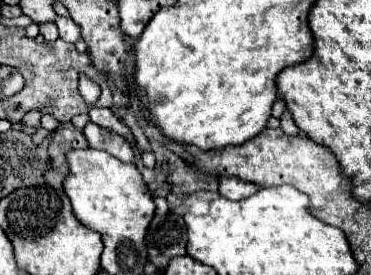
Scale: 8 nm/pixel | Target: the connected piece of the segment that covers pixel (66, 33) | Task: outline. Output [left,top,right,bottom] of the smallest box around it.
[56,16,80,42]

